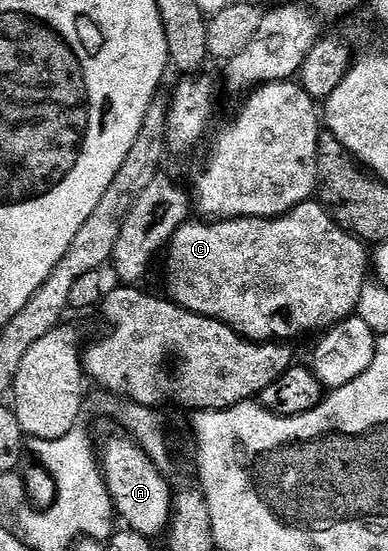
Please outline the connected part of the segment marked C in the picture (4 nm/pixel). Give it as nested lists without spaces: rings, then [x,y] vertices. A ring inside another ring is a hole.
[[[318,201],[297,203],[279,215],[282,215],[279,219],[270,219],[274,217],[222,217],[217,221],[202,221],[206,223],[193,223],[193,221],[181,223],[174,230],[174,236],[164,251],[167,291],[165,294],[185,311],[219,319],[222,323],[227,323],[233,331],[238,331],[246,338],[255,341],[294,341],[301,331],[306,331],[309,327],[323,326],[322,328],[325,328],[327,325],[333,325],[353,316],[357,309],[357,301],[360,299],[361,287],[368,281],[368,275],[366,275],[366,267],[368,271],[367,244],[354,232],[343,227]]]

